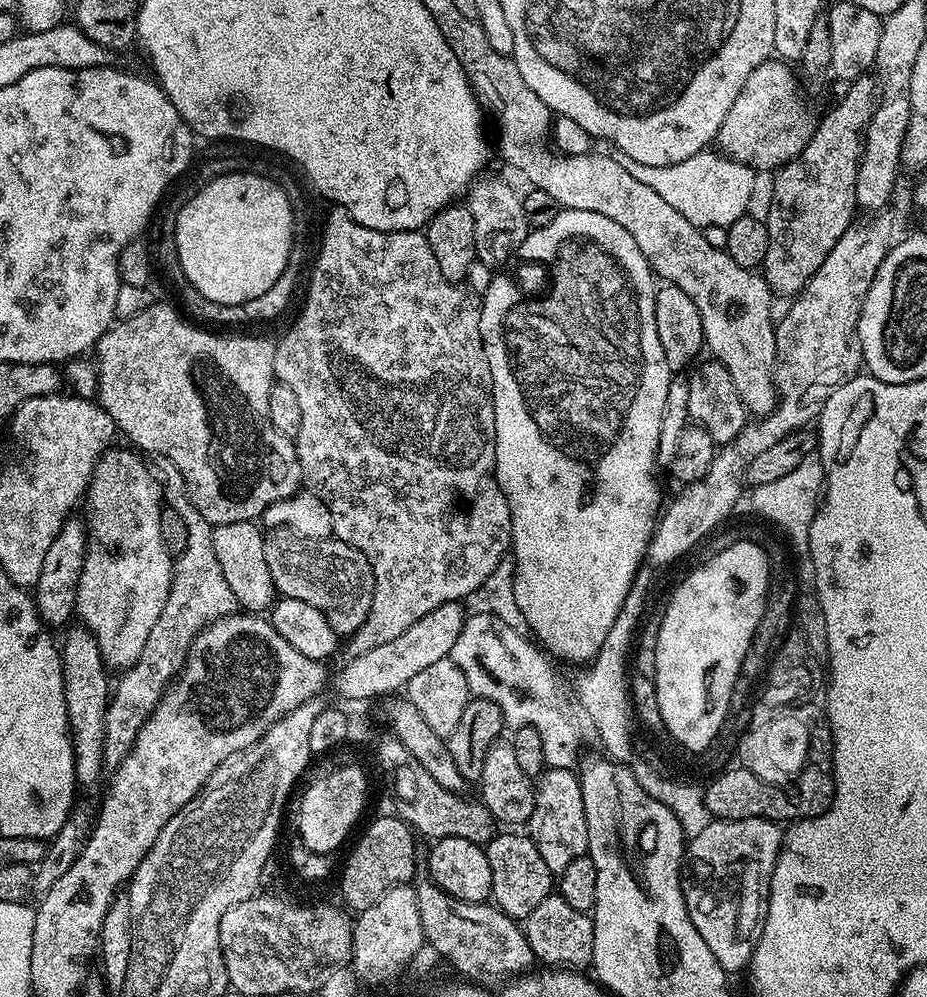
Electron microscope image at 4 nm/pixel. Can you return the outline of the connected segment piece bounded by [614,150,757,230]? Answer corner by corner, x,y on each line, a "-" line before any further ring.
716,150
699,152
684,162
670,166
646,166
625,152
616,152
614,158
619,168
630,174
630,178
638,178
642,186
650,186
654,194
660,195
668,205
674,206
674,210
678,210
678,214
682,214
682,218
701,230
706,226
727,228
736,219
745,216
749,211
752,191
756,188
757,173
753,169

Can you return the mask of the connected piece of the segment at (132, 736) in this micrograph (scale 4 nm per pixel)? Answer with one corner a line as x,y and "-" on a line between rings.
153,455
150,467
162,485
163,503
182,514
182,522
186,522
186,550
175,557
166,606
162,606
162,614
158,614
158,622
154,622
154,630
150,630
150,638
146,638
142,654
130,667
119,673
120,681
117,684
115,681
106,710
104,767
108,770
116,769
134,746
138,730
142,730
142,726
168,691
169,684
184,668
184,660
188,657
196,635
207,624
232,615
238,608
234,590
230,590
226,577
222,575
222,566
218,566
218,554
214,554
214,525
206,522
202,514
198,514
198,506
194,506
178,466
174,466
170,458

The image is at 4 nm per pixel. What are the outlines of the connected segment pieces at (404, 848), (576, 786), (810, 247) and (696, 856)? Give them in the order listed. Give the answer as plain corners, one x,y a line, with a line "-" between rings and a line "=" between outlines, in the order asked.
395,814
378,817
369,826
368,832
358,836
355,837
356,845
353,846
344,869
340,868
338,872
340,896
345,900
343,903
349,909
352,907
357,913
374,906
374,902
378,902
382,894
386,894
397,884
408,884
411,881
411,876
416,872
417,840
412,828
=
545,767
535,786
534,814
530,814
526,832
538,846
538,854
542,854
546,866
550,866
553,874
558,874
588,850
586,806
582,806
580,777
572,768
=
824,115
813,127
812,136
795,159
779,165
776,177
772,180
772,201
768,204
766,223
769,230
769,245
762,263
764,280
773,290
787,298
795,297
814,278
818,266
826,262
826,254
834,250
838,238
852,224
858,212
856,203
856,174
860,164
860,154
864,146
854,146
850,140
840,140
834,122
828,122
=
766,818
713,819
706,830
702,830
702,834
691,837
690,847
686,852
686,879
682,884
686,910
690,914
690,922
694,922
694,930
702,934
706,946
710,946
714,958
718,958
726,973
743,973
752,958
754,941
762,924
762,890
768,887
776,859
780,857
780,845
783,843
784,832
781,825

